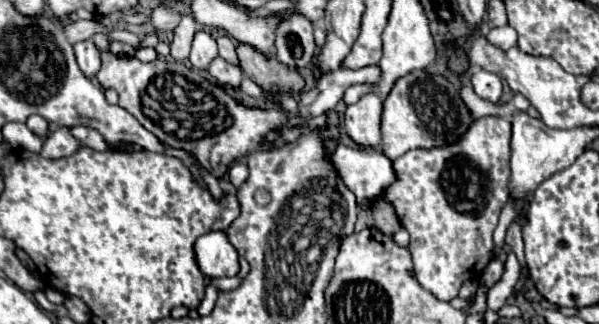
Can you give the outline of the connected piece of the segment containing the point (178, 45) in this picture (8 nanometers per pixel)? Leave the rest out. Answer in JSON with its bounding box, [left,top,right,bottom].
[170,16,198,60]

